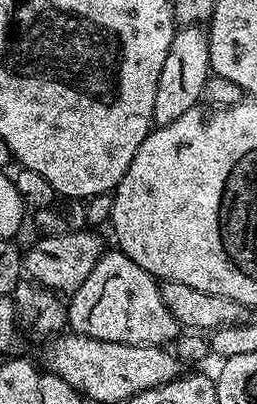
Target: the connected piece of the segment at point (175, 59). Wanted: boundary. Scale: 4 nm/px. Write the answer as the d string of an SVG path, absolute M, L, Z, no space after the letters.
M180 25L173 36L173 44L169 44L169 56L165 56L165 65L161 67L161 80L157 80L157 97L153 103L153 123L155 126L173 124L173 120L185 116L185 112L196 109L200 105L199 97L207 86L207 78L212 77L209 60L209 34L202 25Z

